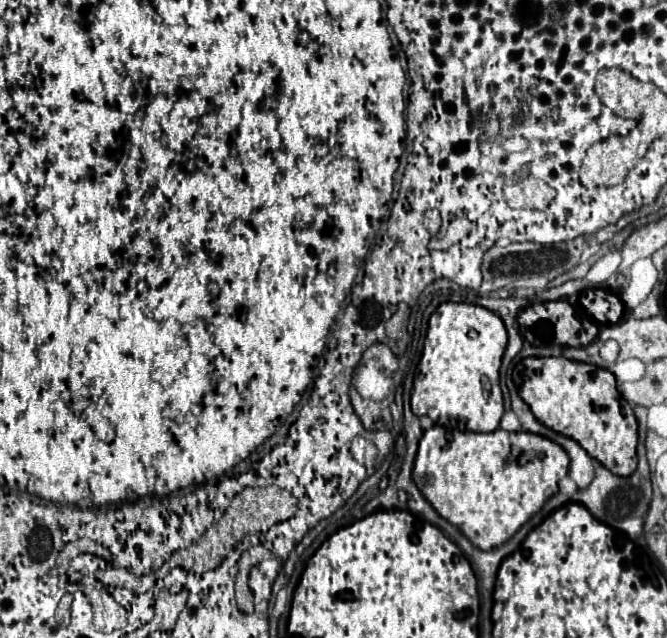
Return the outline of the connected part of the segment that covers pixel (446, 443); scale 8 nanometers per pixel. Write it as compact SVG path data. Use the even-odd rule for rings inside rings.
M433 425L423 433L413 465L413 483L421 495L433 505L433 509L451 525L459 527L461 533L479 549L489 551L509 541L515 531L531 519L549 497L557 493L557 483L563 473L567 475L569 457L565 449L535 433L509 433L497 429L493 433L471 433L457 429L443 429Z

